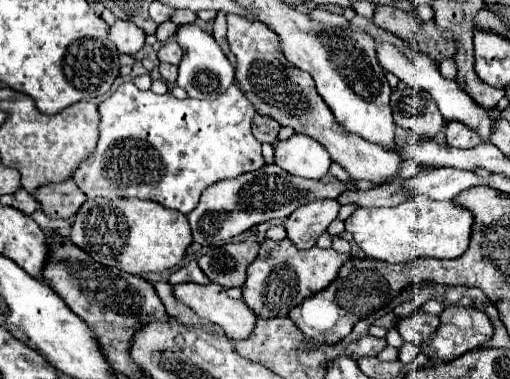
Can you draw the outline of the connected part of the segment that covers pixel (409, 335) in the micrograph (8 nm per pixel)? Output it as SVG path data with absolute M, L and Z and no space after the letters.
M414 311L410 317L398 321L398 331L404 341L410 341L414 345L422 345L440 325L440 319L434 315L426 315L422 311Z

